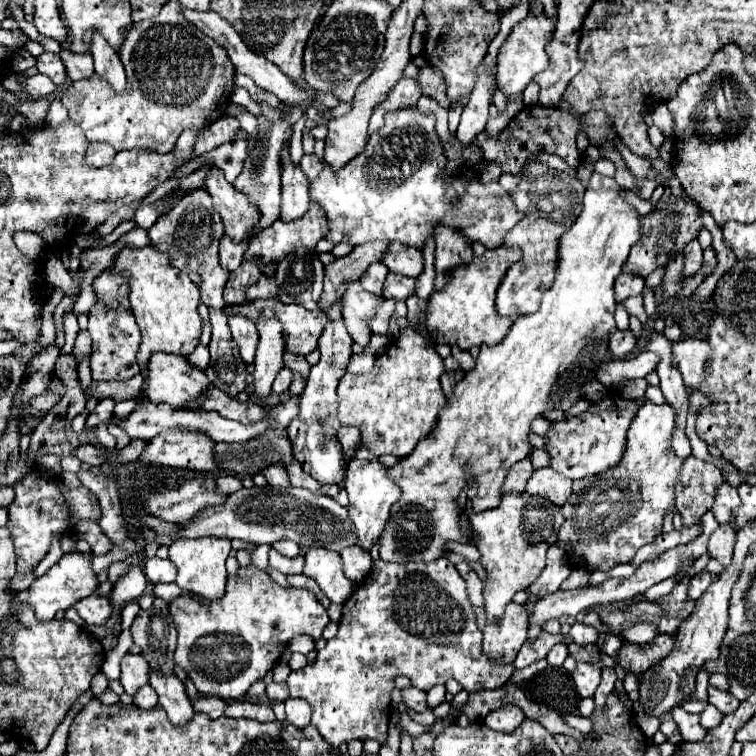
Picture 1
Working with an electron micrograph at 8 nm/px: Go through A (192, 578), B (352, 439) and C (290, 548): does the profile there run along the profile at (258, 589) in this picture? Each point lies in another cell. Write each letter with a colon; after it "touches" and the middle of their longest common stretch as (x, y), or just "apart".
A: touches (207, 597)
B: apart
C: apart

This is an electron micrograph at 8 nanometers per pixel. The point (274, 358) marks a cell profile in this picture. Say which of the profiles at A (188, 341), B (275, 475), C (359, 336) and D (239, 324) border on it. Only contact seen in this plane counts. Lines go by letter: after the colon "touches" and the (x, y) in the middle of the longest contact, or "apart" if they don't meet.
A: apart
B: apart
C: apart
D: touches (257, 343)

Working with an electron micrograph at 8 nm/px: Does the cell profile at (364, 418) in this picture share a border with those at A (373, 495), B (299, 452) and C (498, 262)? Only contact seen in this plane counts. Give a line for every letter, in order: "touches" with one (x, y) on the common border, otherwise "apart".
A: touches (369, 450)
B: touches (337, 399)
C: touches (430, 340)

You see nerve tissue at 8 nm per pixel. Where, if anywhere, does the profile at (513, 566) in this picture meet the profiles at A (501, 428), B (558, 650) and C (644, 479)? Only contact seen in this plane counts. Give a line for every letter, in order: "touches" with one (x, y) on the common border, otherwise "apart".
A: touches (488, 509)
B: apart
C: touches (560, 524)

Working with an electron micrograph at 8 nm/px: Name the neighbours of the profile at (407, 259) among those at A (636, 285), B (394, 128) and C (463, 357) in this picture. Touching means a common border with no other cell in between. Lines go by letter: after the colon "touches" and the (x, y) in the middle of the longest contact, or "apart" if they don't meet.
A: apart
B: touches (406, 245)
C: apart

